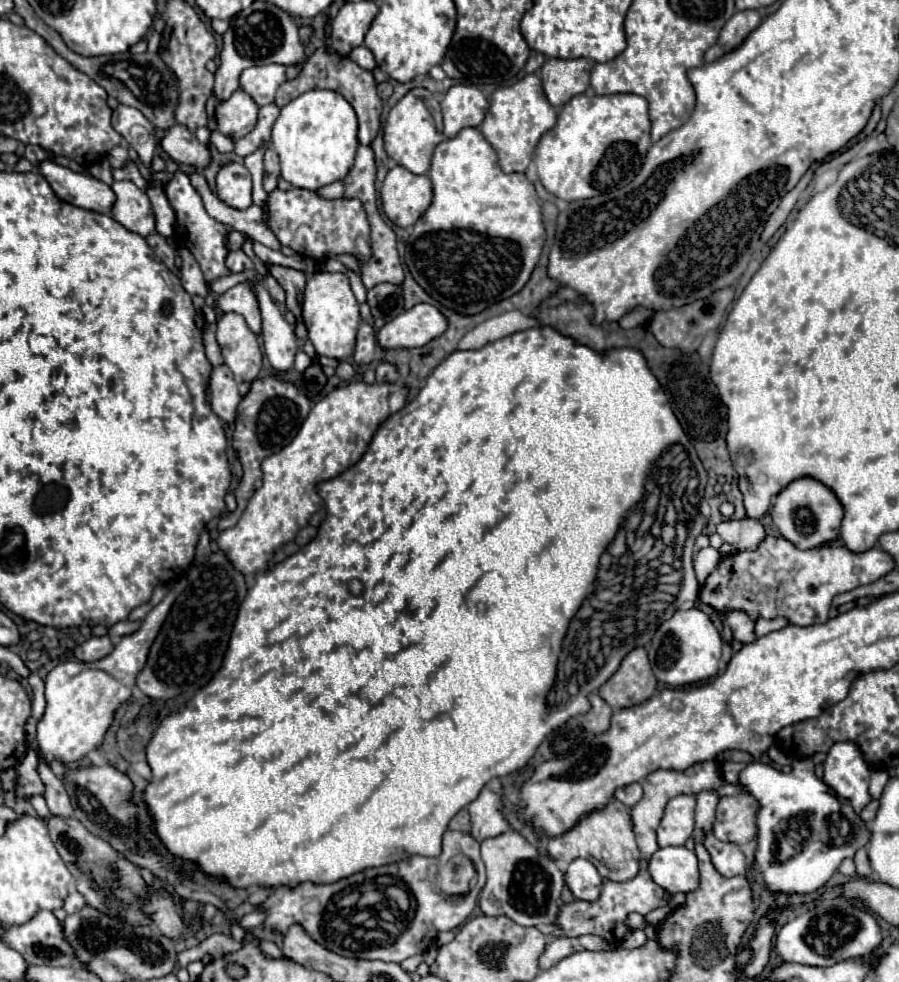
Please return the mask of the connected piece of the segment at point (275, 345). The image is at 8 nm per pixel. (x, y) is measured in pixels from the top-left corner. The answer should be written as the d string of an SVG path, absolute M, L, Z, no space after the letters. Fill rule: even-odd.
M254 283L254 291L262 311L262 341L266 359L270 361L274 371L286 373L292 369L294 355L298 349L294 327L286 323L262 283Z

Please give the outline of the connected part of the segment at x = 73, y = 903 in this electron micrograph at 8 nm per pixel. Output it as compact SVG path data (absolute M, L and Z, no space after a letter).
M70 891L70 895L64 901L64 911L66 913L76 913L76 909L82 909L86 905L86 899L78 891Z

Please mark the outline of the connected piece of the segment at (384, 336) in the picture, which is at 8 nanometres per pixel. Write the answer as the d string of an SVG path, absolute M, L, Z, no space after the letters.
M418 303L402 315L388 321L378 331L378 343L384 349L424 347L448 329L446 317L430 303Z

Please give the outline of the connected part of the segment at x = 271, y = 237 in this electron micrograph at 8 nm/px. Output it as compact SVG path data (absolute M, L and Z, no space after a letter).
M192 173L190 175L194 187L200 191L202 199L204 199L204 205L206 205L206 211L210 217L214 217L216 221L248 235L250 239L254 241L260 241L264 243L266 247L270 249L276 249L280 251L280 241L278 237L272 233L270 225L266 223L266 213L262 207L258 205L250 205L248 209L240 211L240 209L234 209L234 207L228 207L224 201L220 201L208 187L206 179L200 175L200 173Z

